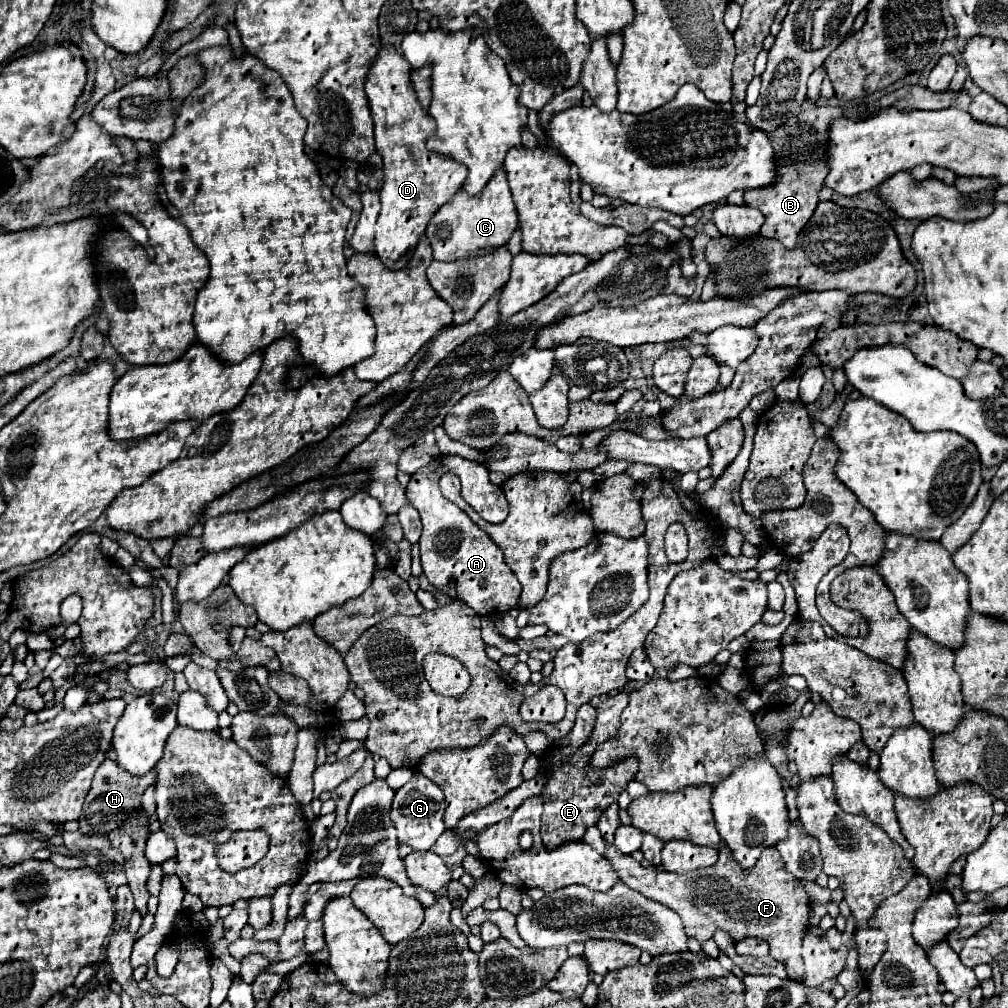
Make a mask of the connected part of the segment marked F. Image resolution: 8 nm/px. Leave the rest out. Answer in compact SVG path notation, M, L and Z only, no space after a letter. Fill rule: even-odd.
M608 844L606 858L626 886L678 912L684 922L684 930L690 938L702 944L706 940L712 940L716 930L724 930L734 942L744 938L764 940L770 946L770 956L786 966L788 978L802 978L804 968L800 944L802 936L806 934L806 928L810 926L810 900L800 882L784 868L776 848L764 848L758 864L750 870L744 870L740 868L740 864L736 864L732 852L722 846L720 858L714 866L684 874L658 870L654 866L644 868L632 856L620 854L614 844Z

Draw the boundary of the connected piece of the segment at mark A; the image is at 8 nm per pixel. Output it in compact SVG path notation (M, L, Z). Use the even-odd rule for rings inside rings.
M422 468L412 474L408 484L408 500L420 512L424 532L420 538L420 558L426 578L436 588L446 588L448 582L456 582L460 600L464 600L478 616L504 614L518 604L520 584L512 570L502 558L502 550L490 540L490 536L480 530L468 514L464 514L456 504L442 498L438 480L444 470Z

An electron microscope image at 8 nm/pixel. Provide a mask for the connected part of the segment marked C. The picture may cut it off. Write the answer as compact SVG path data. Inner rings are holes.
M498 170L480 196L472 198L464 190L460 190L448 204L444 204L432 216L426 230L426 238L432 244L434 260L454 262L466 256L476 256L482 248L496 250L500 246L506 246L516 228L518 228L518 214L512 200L512 192L508 188L506 172Z

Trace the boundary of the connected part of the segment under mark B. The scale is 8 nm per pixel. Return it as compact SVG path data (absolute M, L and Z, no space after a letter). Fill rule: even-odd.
M810 100L804 102L802 106L802 112L796 116L796 132L800 132L796 138L786 138L786 140L776 140L774 134L770 134L772 144L776 148L776 154L778 154L778 184L770 186L770 188L758 188L758 190L746 190L744 192L744 200L748 206L752 208L758 208L764 216L766 216L766 222L762 226L762 236L766 238L772 238L772 240L780 240L786 248L794 248L796 240L798 240L798 232L806 226L806 222L810 220L810 216L814 214L814 208L818 206L818 192L822 190L822 182L824 182L824 176L828 174L828 166L826 166L826 140L828 140L828 126L834 118L840 118L840 116L852 116L854 112L858 110L842 110L842 108L832 108L832 106L816 106L816 104L810 104Z

